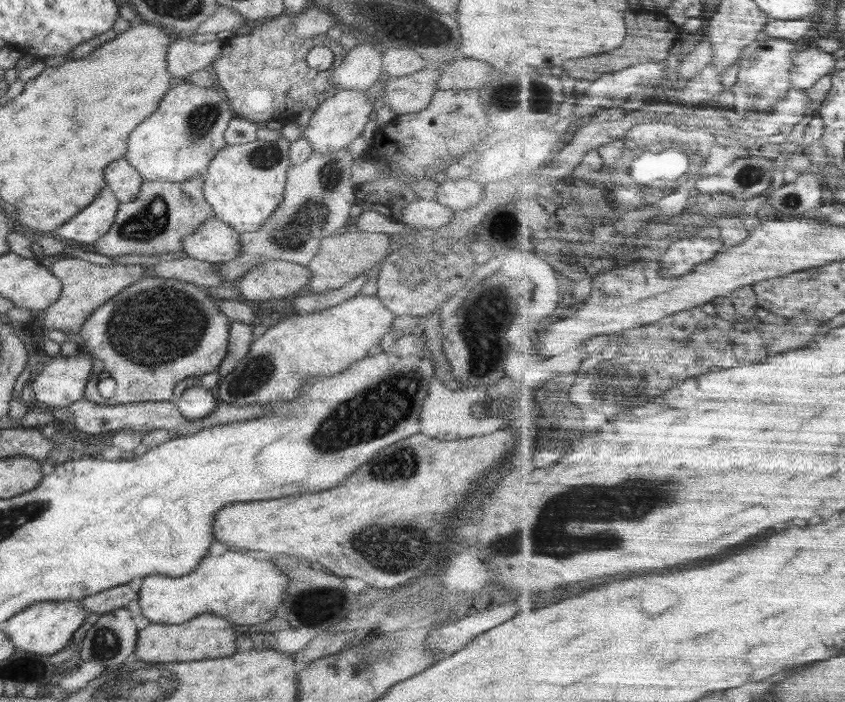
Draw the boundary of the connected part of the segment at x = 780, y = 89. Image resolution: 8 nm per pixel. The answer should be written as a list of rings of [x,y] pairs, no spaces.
[[[762,34],[758,42],[746,47],[739,63],[738,80],[734,85],[736,106],[746,112],[772,112],[780,101],[786,99],[788,91],[793,88],[790,74],[792,74],[792,67],[794,67],[794,57],[805,48],[796,45],[794,40],[774,38],[766,34]]]

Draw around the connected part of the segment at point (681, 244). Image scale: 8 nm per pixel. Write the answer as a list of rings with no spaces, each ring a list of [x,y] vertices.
[[[692,236],[674,242],[661,257],[660,274],[664,278],[678,278],[692,272],[698,264],[705,263],[727,250],[722,239]]]

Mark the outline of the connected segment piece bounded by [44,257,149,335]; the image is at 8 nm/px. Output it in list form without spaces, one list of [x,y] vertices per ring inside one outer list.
[[[75,257],[52,260],[48,270],[60,280],[62,292],[58,300],[55,300],[46,308],[44,326],[51,331],[62,330],[66,335],[76,334],[82,328],[83,322],[88,318],[89,313],[116,296],[122,289],[149,275],[147,269],[141,265],[119,266],[112,264],[101,266]]]

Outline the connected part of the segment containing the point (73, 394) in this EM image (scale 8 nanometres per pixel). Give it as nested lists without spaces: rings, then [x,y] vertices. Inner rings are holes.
[[[79,351],[70,358],[55,357],[45,362],[44,369],[32,381],[32,401],[52,410],[82,400],[90,371],[92,362],[86,352]]]

